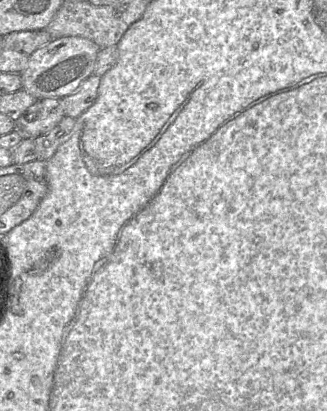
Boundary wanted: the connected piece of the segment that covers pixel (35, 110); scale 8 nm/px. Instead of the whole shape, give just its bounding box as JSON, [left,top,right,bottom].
[14,98,64,139]

